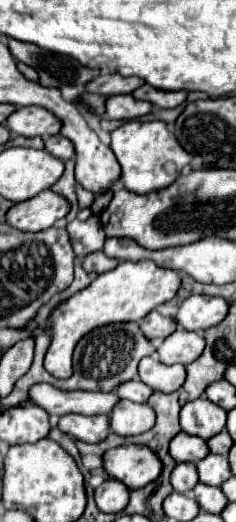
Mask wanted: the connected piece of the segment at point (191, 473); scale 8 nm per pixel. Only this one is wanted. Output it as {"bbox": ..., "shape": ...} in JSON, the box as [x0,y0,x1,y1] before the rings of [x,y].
{"bbox":[170,463,198,493],"shape":[[[178,463],[178,465],[172,469],[170,483],[172,483],[174,491],[178,491],[178,493],[188,493],[188,491],[192,491],[194,485],[198,483],[196,465],[194,465],[194,463]]]}

